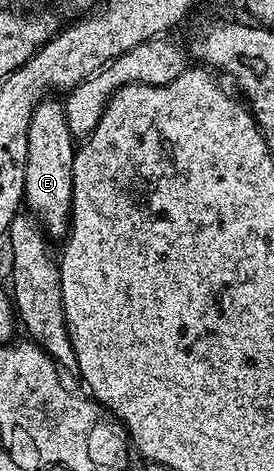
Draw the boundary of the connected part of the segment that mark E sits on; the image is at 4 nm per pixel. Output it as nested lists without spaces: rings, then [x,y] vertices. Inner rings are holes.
[[[59,99],[42,101],[29,119],[29,155],[25,159],[25,191],[23,200],[32,217],[39,222],[48,238],[66,238],[71,228],[73,199],[73,159],[76,138],[69,131],[64,102]]]

